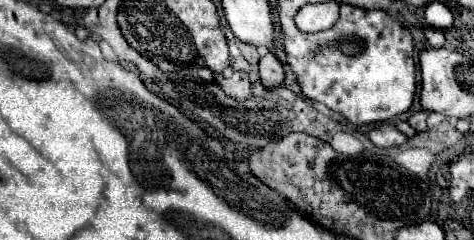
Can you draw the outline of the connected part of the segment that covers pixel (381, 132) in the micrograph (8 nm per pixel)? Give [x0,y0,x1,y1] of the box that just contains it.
[369,124,407,148]

